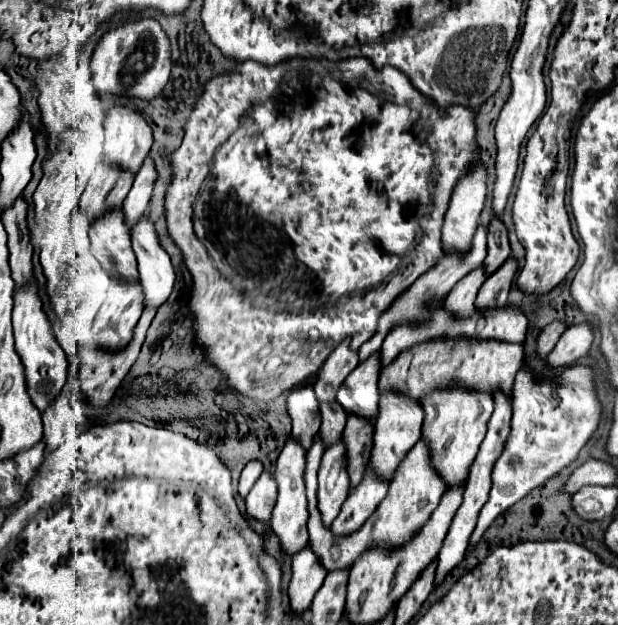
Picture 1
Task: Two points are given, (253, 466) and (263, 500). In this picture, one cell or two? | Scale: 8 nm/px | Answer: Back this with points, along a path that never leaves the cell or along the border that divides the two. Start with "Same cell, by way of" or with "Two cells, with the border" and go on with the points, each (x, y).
Two cells, with the border (245, 498), (248, 496), (248, 493), (252, 490), (252, 487), (256, 484), (256, 481), (258, 481), (263, 471)

